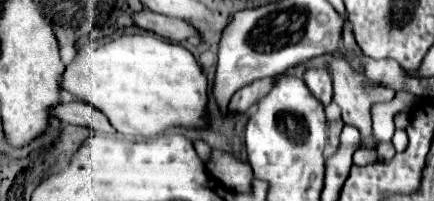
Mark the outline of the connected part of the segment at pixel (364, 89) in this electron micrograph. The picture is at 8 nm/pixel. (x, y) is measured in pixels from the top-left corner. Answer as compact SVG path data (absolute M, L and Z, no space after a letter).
M334 59L330 65L328 65L330 73L332 73L332 81L334 81L334 101L336 105L342 109L342 119L344 123L348 125L354 125L358 131L360 131L360 139L362 139L362 147L366 149L376 149L378 141L374 139L372 135L372 119L370 119L370 107L374 103L380 103L380 101L390 101L394 97L394 91L386 89L386 87L380 87L380 85L366 85L364 77L344 59Z

